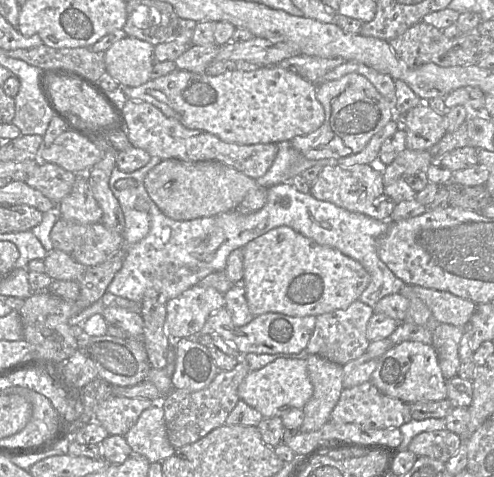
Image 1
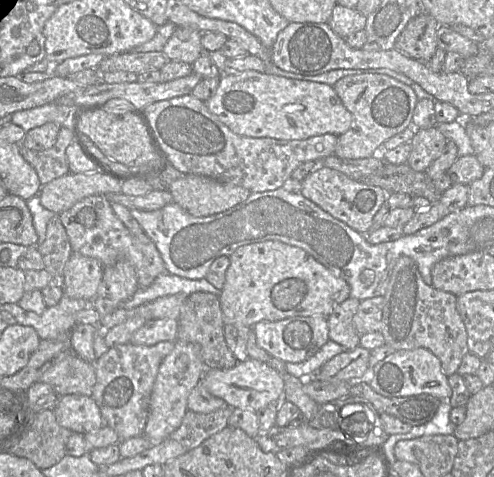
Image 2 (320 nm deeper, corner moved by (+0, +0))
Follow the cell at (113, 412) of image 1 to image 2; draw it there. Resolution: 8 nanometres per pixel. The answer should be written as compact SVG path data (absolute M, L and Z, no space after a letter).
M60 396L53 411L58 424L73 433L86 434L104 427L100 409L91 396Z

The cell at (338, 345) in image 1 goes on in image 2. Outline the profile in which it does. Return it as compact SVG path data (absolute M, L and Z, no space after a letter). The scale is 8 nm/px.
M349 297L337 305L327 317L329 340L340 344L345 350L353 350L359 345L361 335L355 330L352 320L360 302Z

